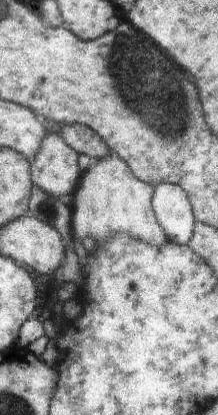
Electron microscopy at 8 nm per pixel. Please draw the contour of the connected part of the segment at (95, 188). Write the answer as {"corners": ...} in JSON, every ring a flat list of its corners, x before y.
{"corners":[[109,151,108,156,100,158,95,166,84,170,84,182,79,182,74,196,69,199,74,212,74,237,83,240,90,236,102,244,112,234,128,234,130,238,148,242,152,246,162,246,170,238,156,218,152,192,154,188,151,183,136,178,128,163]]}

